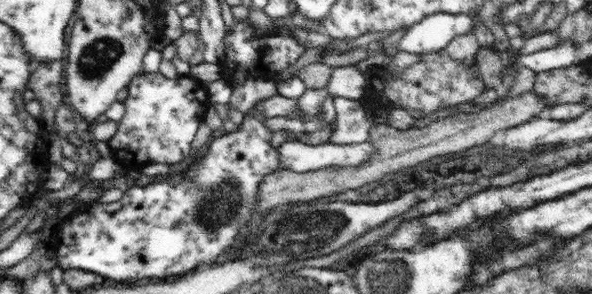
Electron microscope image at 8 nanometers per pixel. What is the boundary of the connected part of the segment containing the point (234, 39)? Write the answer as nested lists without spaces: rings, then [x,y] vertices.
[[[248,19],[241,23],[236,21],[236,25],[224,35],[225,59],[220,67],[220,77],[231,85],[236,81],[244,83],[248,78],[270,78],[273,79],[286,69],[288,65],[294,63],[308,49],[304,43],[298,41],[291,31],[293,28],[272,29],[272,31],[254,31]]]

